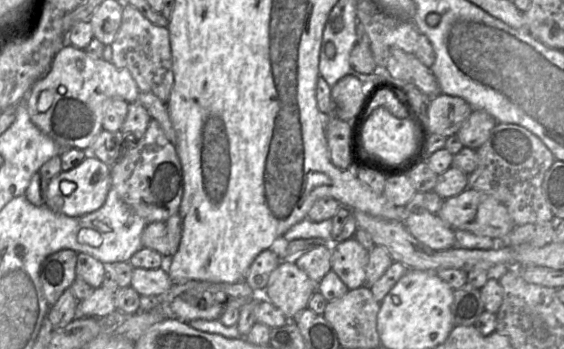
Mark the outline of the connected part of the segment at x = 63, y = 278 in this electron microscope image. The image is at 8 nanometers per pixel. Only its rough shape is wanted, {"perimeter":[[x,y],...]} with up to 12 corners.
{"perimeter":[[62,249],[41,263],[41,287],[53,306],[75,281],[77,254]]}

